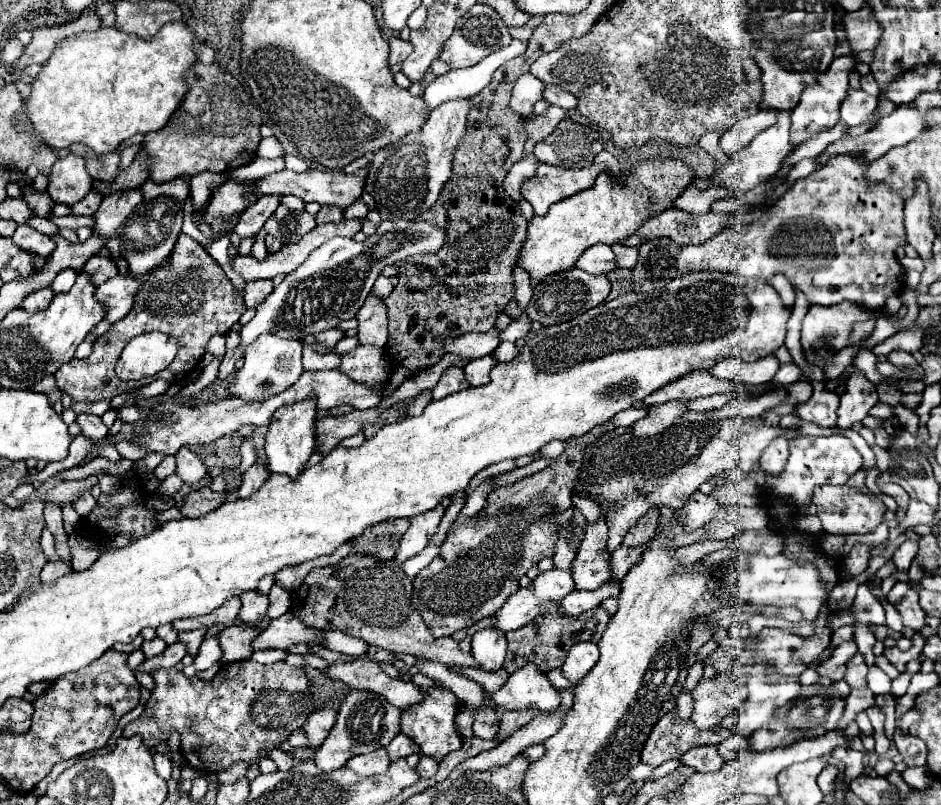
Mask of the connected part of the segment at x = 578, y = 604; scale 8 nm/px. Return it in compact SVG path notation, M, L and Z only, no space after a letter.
M614 577L596 591L572 591L568 597L560 601L560 611L562 615L580 615L584 611L600 607L604 599L616 597L618 593L620 593L620 581Z

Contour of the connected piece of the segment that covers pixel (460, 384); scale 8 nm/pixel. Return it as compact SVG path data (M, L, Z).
M448 367L440 381L436 383L436 387L432 389L432 397L434 399L444 399L448 397L448 391L462 391L462 389L468 389L468 381L464 377L464 371L458 369L458 367Z

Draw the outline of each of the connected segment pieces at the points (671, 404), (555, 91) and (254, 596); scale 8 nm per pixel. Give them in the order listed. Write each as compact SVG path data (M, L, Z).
M668 401L658 407L648 407L648 417L632 425L630 433L636 435L636 439L656 439L656 435L662 435L668 427L674 427L686 411L684 401Z
M546 85L542 97L544 97L548 103L558 105L558 107L562 107L562 109L576 109L576 105L578 105L578 99L576 99L572 93L568 93L568 91L564 91L562 87L558 87L558 85Z
M246 591L244 595L240 595L242 599L242 609L240 609L240 619L248 625L256 625L262 621L262 617L266 615L266 607L268 607L268 597L258 593L258 591Z

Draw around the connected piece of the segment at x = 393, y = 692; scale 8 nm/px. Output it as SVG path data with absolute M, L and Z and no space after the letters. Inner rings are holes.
M358 659L352 663L342 663L342 665L330 665L326 671L330 679L344 681L352 689L358 691L372 691L388 699L388 703L406 709L422 701L422 691L412 683L404 679L392 679L388 677L378 663L368 661L368 659Z

